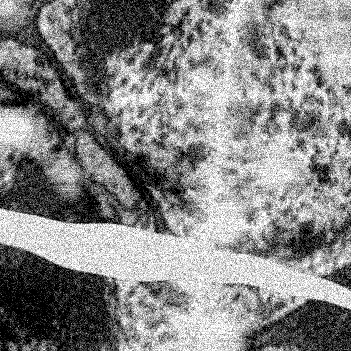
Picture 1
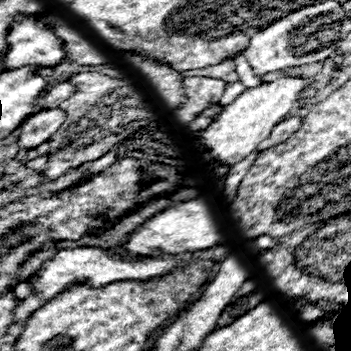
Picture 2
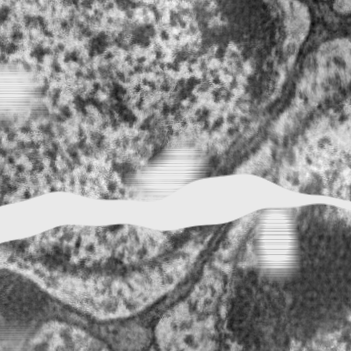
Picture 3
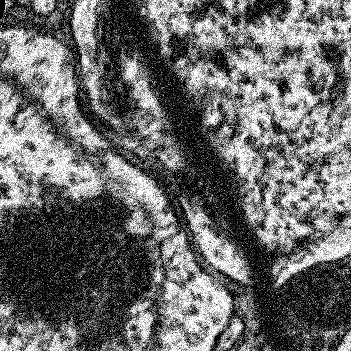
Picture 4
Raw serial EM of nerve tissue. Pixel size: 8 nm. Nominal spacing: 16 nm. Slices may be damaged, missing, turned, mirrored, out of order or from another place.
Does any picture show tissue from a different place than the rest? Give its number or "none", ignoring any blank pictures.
2

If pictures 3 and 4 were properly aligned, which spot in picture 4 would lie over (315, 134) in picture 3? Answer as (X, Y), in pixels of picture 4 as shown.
(40, 138)

